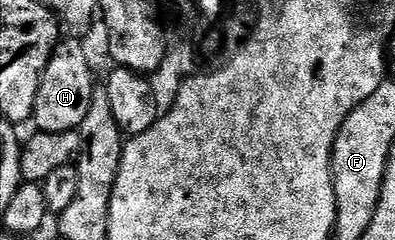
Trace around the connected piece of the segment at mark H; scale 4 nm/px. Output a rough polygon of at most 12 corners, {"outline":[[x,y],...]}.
{"outline":[[64,38],[41,77],[34,126],[78,131],[95,99],[86,49]]}

